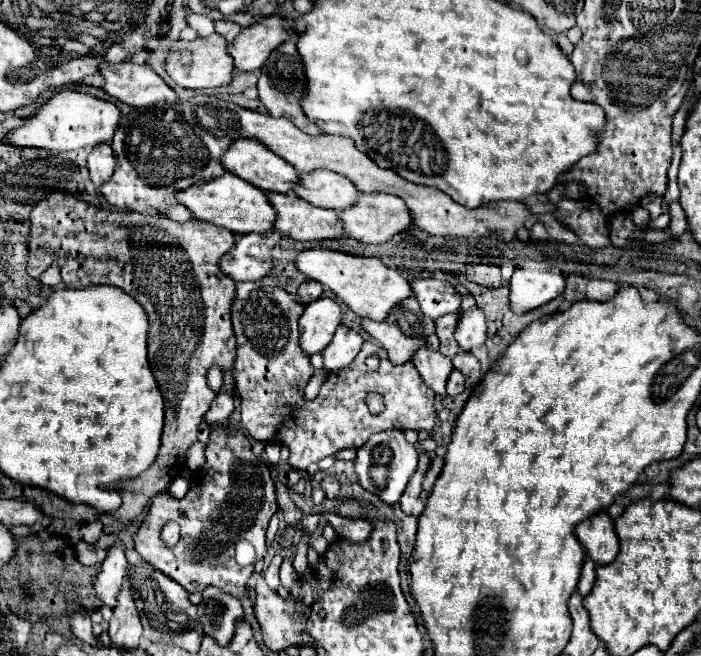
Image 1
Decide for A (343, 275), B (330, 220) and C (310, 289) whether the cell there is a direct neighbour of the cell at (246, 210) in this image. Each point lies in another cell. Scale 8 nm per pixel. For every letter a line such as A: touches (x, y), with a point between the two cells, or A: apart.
A: apart
B: touches (274, 210)
C: apart

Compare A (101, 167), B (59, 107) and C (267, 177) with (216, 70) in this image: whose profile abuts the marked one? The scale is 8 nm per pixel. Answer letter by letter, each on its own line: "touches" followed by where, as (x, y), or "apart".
A: apart
B: apart
C: apart

